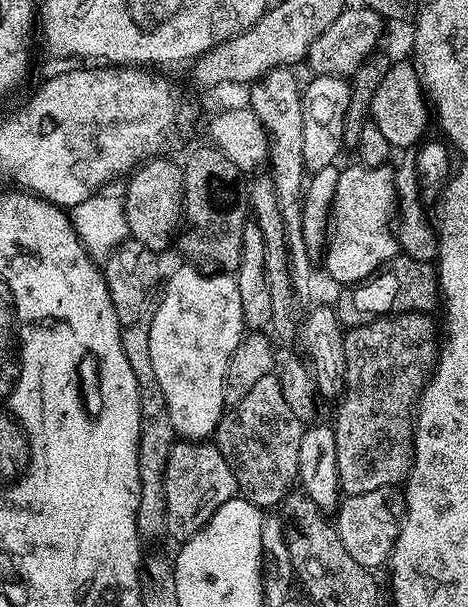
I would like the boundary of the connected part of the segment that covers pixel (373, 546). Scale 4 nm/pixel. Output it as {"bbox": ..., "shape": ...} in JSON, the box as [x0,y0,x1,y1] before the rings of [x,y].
{"bbox":[333,489,401,571],"shape":[[[391,489],[365,491],[365,495],[344,496],[338,506],[339,518],[334,518],[333,524],[341,543],[345,543],[345,551],[361,567],[372,571],[386,566],[391,560],[391,552],[399,534],[401,524],[401,509],[395,506],[394,492]]]}

